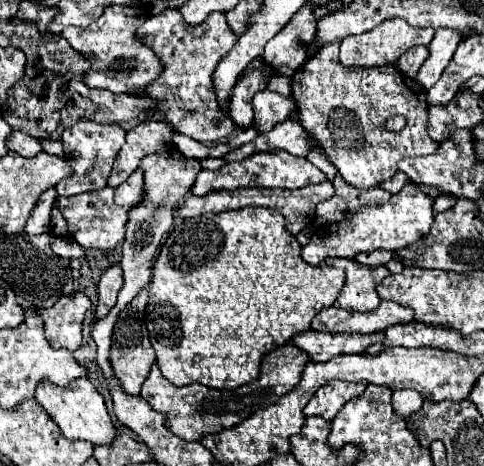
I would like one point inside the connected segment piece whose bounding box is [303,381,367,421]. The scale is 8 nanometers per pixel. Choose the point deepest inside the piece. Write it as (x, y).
(328, 400)

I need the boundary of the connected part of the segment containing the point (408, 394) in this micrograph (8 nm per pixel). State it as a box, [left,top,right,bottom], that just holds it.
[391,389,423,418]

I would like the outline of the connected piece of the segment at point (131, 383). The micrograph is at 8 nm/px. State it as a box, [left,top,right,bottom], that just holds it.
[109,289,155,395]

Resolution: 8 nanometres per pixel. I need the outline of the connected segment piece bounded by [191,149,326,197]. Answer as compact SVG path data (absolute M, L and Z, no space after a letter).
M283 149L273 151L261 151L253 153L251 157L235 163L225 163L217 171L201 171L197 175L197 181L191 189L193 195L201 197L211 191L221 189L237 189L237 187L267 187L267 189L297 189L309 184L317 184L326 180L325 174L312 163L307 163L305 157L295 157Z

